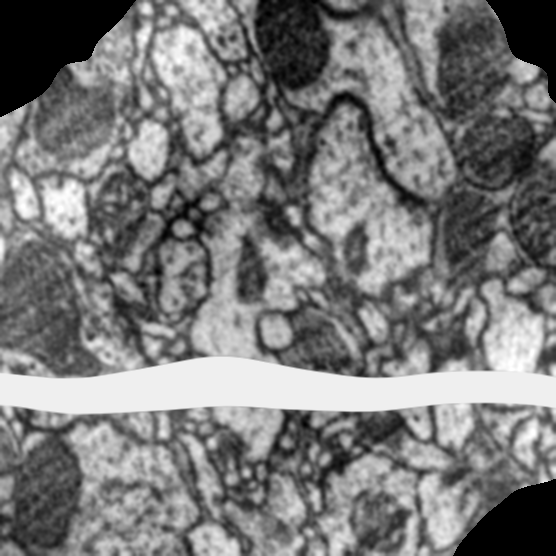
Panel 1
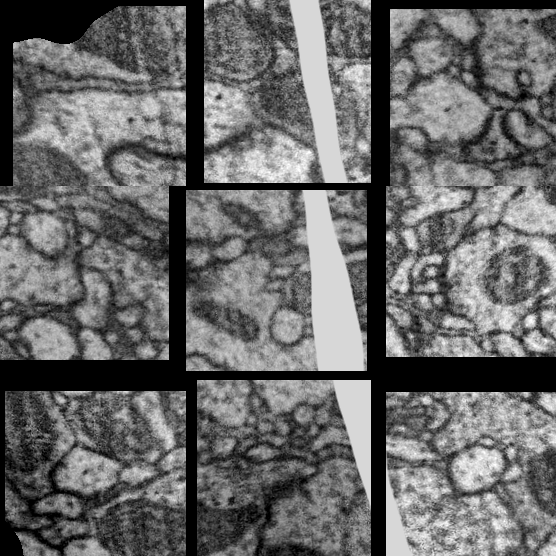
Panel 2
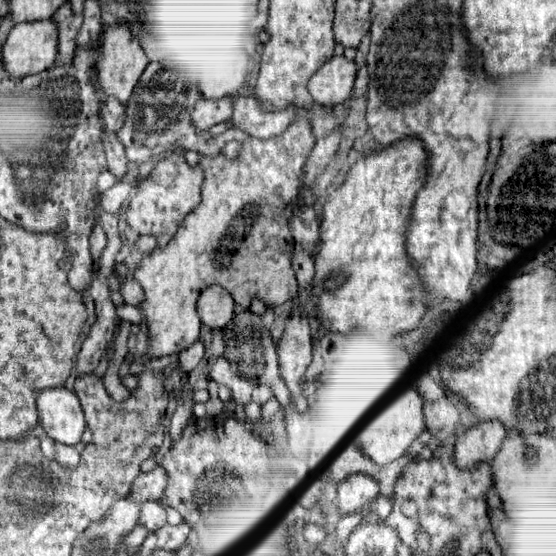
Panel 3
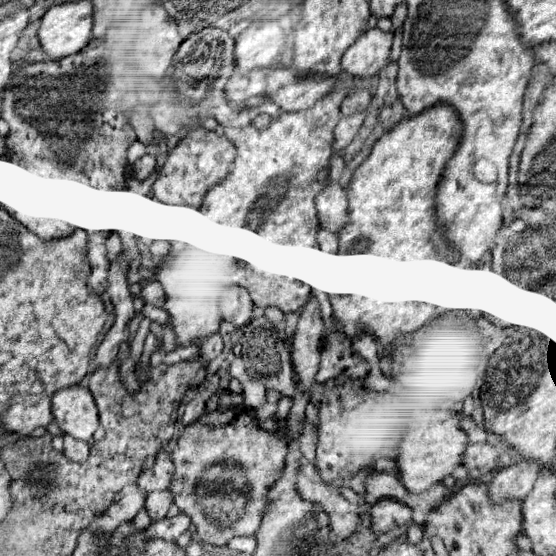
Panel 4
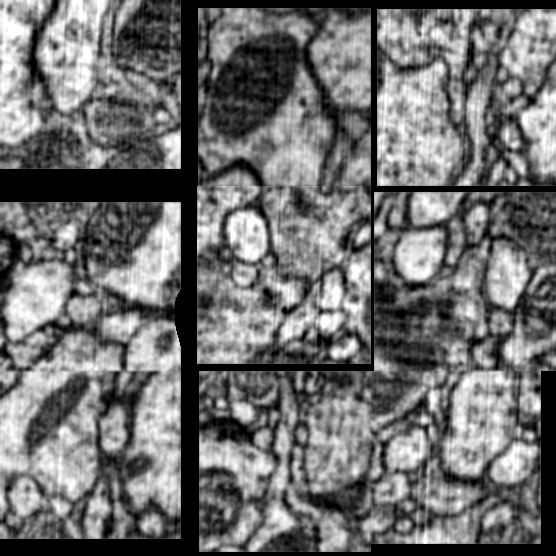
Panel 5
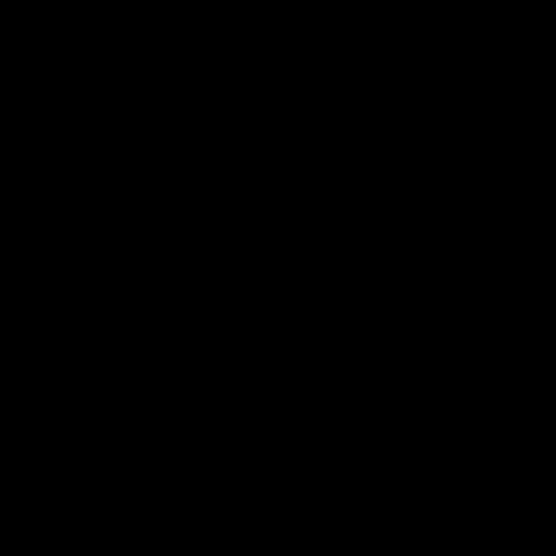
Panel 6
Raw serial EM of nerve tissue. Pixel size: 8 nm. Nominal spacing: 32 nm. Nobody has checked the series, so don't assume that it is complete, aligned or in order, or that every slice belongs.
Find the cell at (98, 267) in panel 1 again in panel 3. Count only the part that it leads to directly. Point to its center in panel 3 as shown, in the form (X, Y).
(114, 114)

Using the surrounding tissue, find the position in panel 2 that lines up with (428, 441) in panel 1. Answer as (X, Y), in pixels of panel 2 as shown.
(476, 198)

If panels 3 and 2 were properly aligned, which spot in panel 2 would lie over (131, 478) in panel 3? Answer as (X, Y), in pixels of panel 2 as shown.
(508, 396)

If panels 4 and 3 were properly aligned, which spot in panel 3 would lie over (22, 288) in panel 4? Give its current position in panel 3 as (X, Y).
(5, 280)

